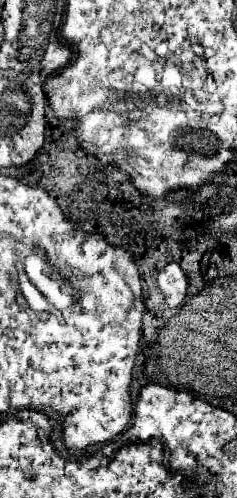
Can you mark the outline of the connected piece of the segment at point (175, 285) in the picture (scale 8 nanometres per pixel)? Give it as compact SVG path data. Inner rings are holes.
M171 262L161 270L161 274L157 278L157 284L163 290L169 308L181 306L183 296L187 292L187 276L177 262Z

